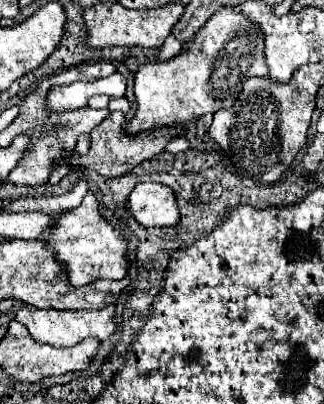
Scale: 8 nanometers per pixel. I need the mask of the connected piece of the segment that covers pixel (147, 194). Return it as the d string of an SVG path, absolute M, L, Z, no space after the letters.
M160 182L136 184L130 194L130 212L146 228L174 226L180 222L176 194L170 186Z

